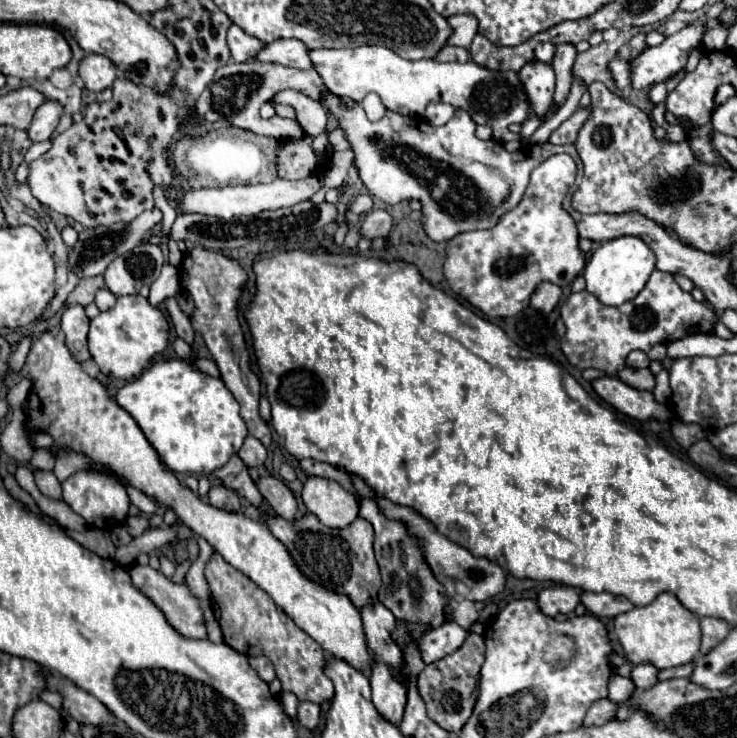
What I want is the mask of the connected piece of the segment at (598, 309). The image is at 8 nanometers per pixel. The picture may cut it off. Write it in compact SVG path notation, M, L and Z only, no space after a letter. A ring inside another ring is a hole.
M653 271L643 291L619 307L605 307L589 291L571 293L561 305L561 315L567 327L561 339L567 361L583 369L595 367L609 377L615 377L625 367L625 359L631 351L641 349L647 353L657 343L667 345L691 333L711 333L717 321L707 303L697 303L691 293L681 291L671 273L663 271Z

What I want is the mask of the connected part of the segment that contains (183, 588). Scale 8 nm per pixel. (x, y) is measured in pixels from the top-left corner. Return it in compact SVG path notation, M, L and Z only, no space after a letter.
M131 565L129 569L129 575L131 575L131 581L133 585L145 593L157 607L161 607L161 611L165 613L167 621L185 637L189 639L207 639L207 623L203 619L203 607L201 607L201 601L191 593L189 585L183 581L183 583L173 583L171 579L167 579L159 569L153 569L149 565Z

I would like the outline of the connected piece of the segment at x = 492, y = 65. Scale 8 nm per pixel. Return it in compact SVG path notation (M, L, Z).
M477 35L471 45L471 59L491 71L519 71L525 63L533 61L533 37L515 47L499 47Z

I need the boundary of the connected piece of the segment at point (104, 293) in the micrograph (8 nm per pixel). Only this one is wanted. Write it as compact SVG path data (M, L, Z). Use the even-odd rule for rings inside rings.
M99 289L97 291L97 297L95 297L95 303L97 303L97 307L101 309L101 311L107 311L107 309L111 309L113 305L115 305L115 295L109 291L109 289Z

